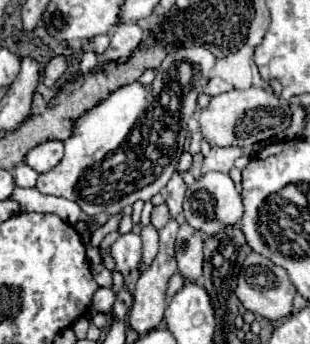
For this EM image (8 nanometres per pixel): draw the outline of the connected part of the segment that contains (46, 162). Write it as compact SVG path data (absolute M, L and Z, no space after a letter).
M44 142L38 144L36 148L32 148L26 154L28 166L32 166L36 172L48 172L48 170L52 170L62 160L62 156L64 156L62 144L60 142L52 142L52 144L54 144L54 150L44 150Z

